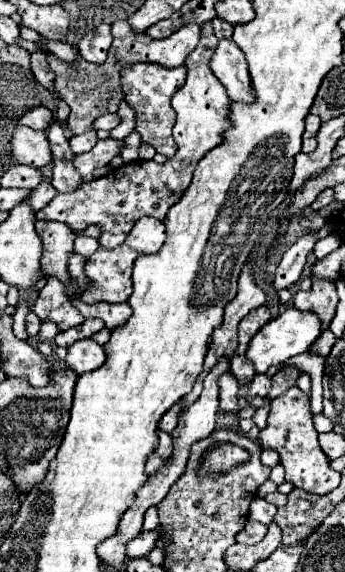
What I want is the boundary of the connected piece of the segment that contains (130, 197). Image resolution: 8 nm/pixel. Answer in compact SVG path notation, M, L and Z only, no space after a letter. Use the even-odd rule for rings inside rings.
M210 22L202 24L200 42L194 48L194 52L186 58L188 78L184 86L172 96L172 108L176 110L174 140L178 144L178 152L172 158L168 158L168 162L158 164L154 160L150 162L136 160L120 168L114 168L106 176L94 182L82 184L72 194L56 194L56 198L46 208L42 208L36 214L36 218L64 222L74 232L86 230L88 226L96 224L100 226L98 242L102 248L108 248L108 250L114 246L120 246L126 240L126 234L130 234L138 218L154 216L158 220L164 220L170 206L174 206L182 198L184 190L190 186L198 160L202 160L206 152L222 144L224 132L232 128L228 120L230 98L208 66L216 50L216 44L218 44L218 38L214 36L212 24Z

